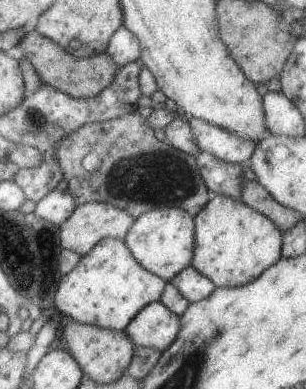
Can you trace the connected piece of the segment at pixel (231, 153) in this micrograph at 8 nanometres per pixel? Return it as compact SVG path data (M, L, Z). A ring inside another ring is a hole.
M191 118L189 125L200 152L204 151L218 157L220 161L241 164L251 159L254 154L257 141L240 139L236 137L236 133L232 135L226 129L216 127L200 118Z

